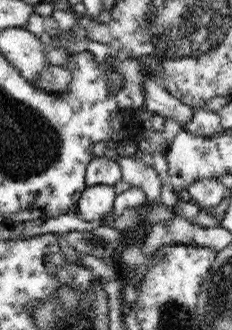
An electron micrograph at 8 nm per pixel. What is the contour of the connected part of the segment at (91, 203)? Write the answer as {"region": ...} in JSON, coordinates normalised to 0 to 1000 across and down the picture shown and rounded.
{"region":[[[414,558],[366,567],[323,621],[328,652],[388,676],[431,670],[478,639],[500,591],[487,561]]]}

